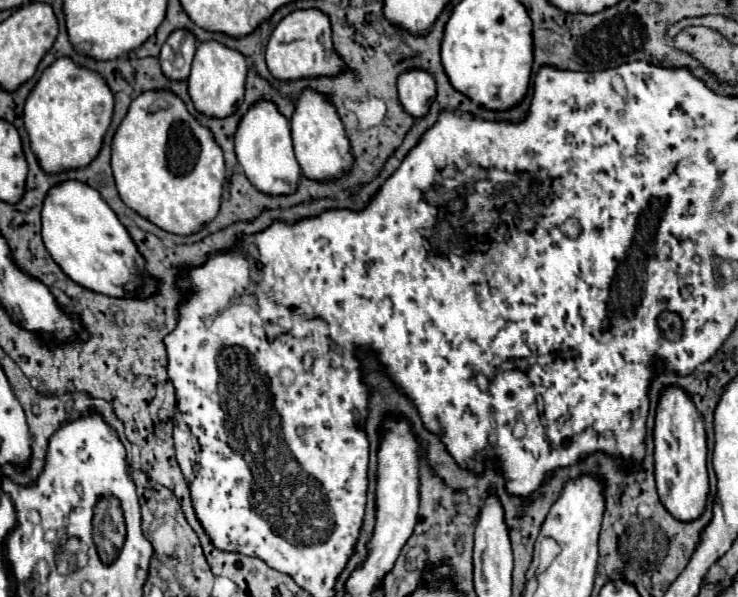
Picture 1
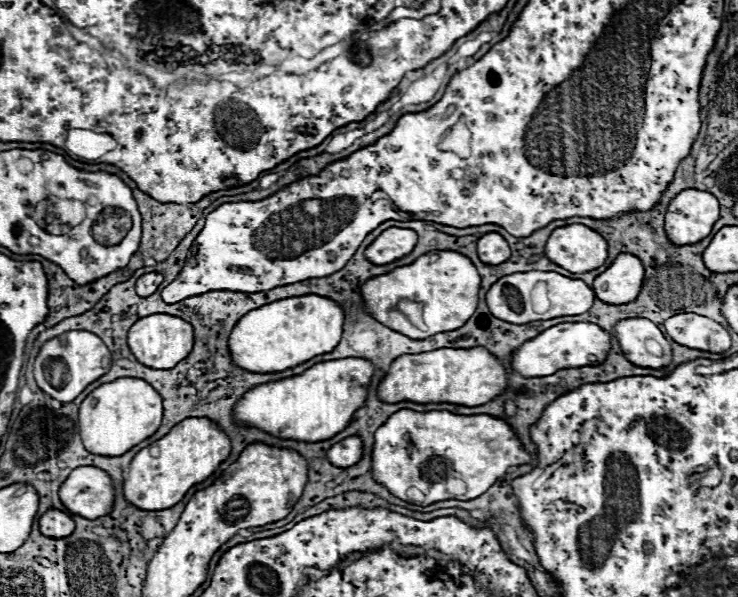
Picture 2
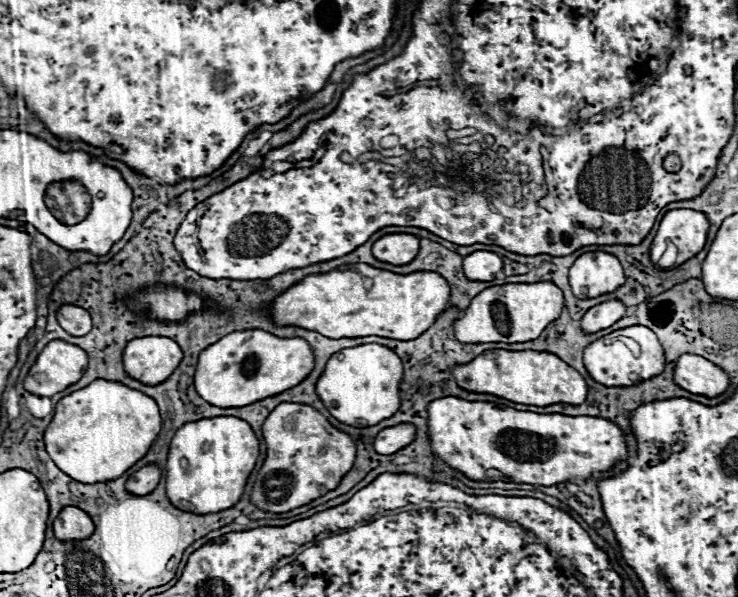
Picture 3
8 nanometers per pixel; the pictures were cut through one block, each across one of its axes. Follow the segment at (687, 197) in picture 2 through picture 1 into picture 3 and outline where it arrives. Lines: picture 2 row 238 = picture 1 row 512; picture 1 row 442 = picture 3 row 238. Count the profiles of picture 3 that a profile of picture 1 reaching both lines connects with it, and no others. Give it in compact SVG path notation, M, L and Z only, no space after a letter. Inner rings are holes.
M686 208L666 212L658 226L658 232L654 236L650 260L656 264L660 260L660 256L664 254L668 242L672 242L678 248L676 266L684 264L686 260L690 260L704 248L708 226L710 226L710 222L704 212L686 210Z

